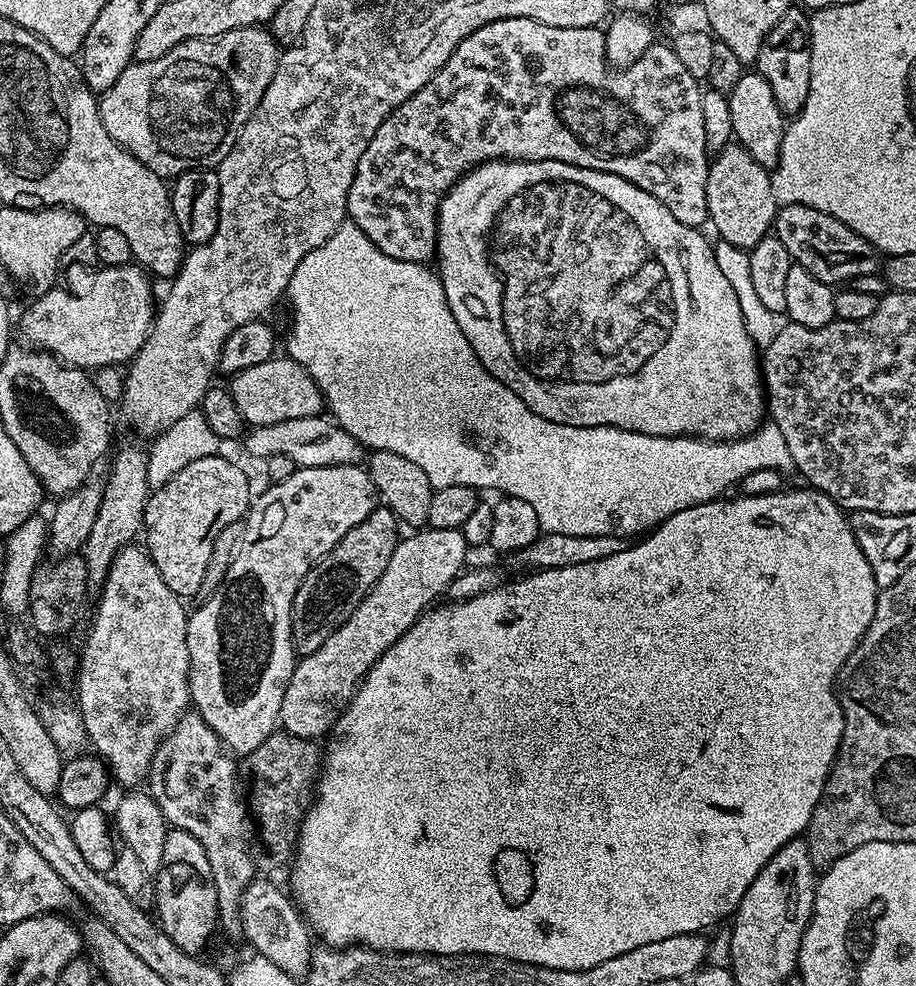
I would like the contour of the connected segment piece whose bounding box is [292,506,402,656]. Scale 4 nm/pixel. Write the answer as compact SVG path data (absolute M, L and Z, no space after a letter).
M377 506L358 526L354 526L308 571L294 594L292 607L292 647L300 656L309 656L354 614L358 602L382 578L396 545L402 539L402 525L389 508Z

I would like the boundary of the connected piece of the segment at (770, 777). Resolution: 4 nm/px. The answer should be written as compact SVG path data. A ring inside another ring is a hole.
M803 487L796 488L793 492L781 490L761 496L736 494L733 500L717 498L705 504L695 504L686 510L678 510L678 514L657 524L639 542L629 543L628 548L621 553L578 566L562 566L524 574L521 575L521 580L516 580L513 584L504 582L468 600L441 603L421 616L416 625L406 630L406 634L402 634L402 638L398 638L398 642L394 642L394 646L390 646L390 650L386 650L386 654L382 654L367 672L352 695L347 710L337 718L327 737L328 752L326 748L314 789L314 802L308 805L308 812L300 823L296 851L290 861L290 896L309 929L319 939L321 936L324 939L321 941L333 950L363 946L372 948L375 952L423 952L429 956L497 956L554 970L590 970L590 966L602 966L602 962L618 958L618 954L626 954L626 950L638 950L638 946L646 946L646 942L662 942L662 938L674 938L678 934L691 932L704 934L709 931L707 928L714 927L719 920L727 921L742 902L742 894L750 890L750 882L758 878L762 866L766 866L766 862L774 858L774 854L778 854L784 844L807 833L814 806L822 798L844 733L844 719L836 689L838 673L860 644L876 613L876 579L870 570L870 562L866 562L866 554L862 554L862 546L858 546L854 538L854 530L845 509L816 488Z

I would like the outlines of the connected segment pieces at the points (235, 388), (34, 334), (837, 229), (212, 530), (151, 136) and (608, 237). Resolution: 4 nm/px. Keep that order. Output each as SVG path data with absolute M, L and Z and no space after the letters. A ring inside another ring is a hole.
M273 358L266 362L258 362L258 366L250 366L246 370L235 373L231 377L230 395L236 408L240 411L245 425L261 428L270 426L274 422L286 422L294 418L310 418L311 416L321 415L325 411L326 401L324 393L321 392L316 380L310 378L310 374L298 362L287 358Z
M135 263L126 264L122 268L106 268L103 266L97 267L95 270L90 270L86 266L70 266L64 268L62 272L62 286L57 286L50 289L46 294L35 297L31 301L32 304L24 312L24 317L20 320L20 332L25 336L27 343L31 347L42 351L51 352L61 364L69 365L73 368L82 368L85 370L95 370L100 367L108 367L111 364L124 364L131 361L143 346L148 338L149 332L152 330L154 323L154 304L152 308L152 288L148 285L149 277L146 275L145 269L137 266Z
M783 205L776 213L774 235L780 239L782 246L786 246L786 250L790 250L793 262L810 270L810 274L824 284L847 285L854 278L873 275L882 264L876 247L866 242L866 238L838 222L838 218L822 210L814 210L814 206Z
M224 454L198 458L190 466L178 470L166 486L155 489L148 497L144 511L143 539L148 539L148 557L158 566L162 582L181 598L195 597L198 586L210 574L210 558L218 534L234 522L244 520L254 499L248 476ZM189 596L189 597L188 597Z
M264 26L239 28L230 30L221 36L213 36L210 40L187 40L174 46L174 50L170 50L170 54L162 54L162 58L154 58L154 62L129 64L126 70L122 70L118 82L114 82L114 86L110 86L110 90L102 93L98 100L102 126L106 126L106 134L110 134L110 138L114 138L114 142L118 142L118 146L122 146L127 152L134 154L134 158L138 158L138 162L142 162L147 168L154 170L154 174L165 178L181 176L183 172L188 172L192 168L215 169L222 162L222 158L226 158L226 154L230 154L242 126L246 126L250 114L254 114L258 102L262 102L262 94L266 94L266 86L270 86L270 78L274 78L274 70L278 70L282 48L281 45L276 45L275 38L267 32L268 30Z
M567 159L487 160L486 163L479 164L477 168L470 169L440 199L440 206L436 213L436 255L434 260L435 263L440 263L438 275L444 287L446 302L454 314L454 322L458 322L458 330L462 330L462 334L466 334L466 342L470 342L478 362L482 362L485 370L494 378L498 378L498 382L502 382L510 390L514 390L514 394L518 394L518 398L522 398L522 402L526 402L526 406L530 406L530 410L534 410L534 414L566 426L582 426L583 428L606 426L607 428L621 428L622 430L630 430L638 434L650 434L651 436L699 436L702 440L736 440L740 436L747 436L748 433L756 431L766 416L766 389L762 379L762 360L758 355L756 341L752 339L751 334L746 330L746 322L742 318L742 306L738 306L738 294L734 294L734 286L730 286L730 281L727 280L726 274L722 274L722 270L714 258L714 247L710 240L708 244L708 240L703 236L703 231L700 228L691 228L682 222L678 222L678 218L674 218L674 214L670 214L670 210L666 210L666 206L662 206L662 202L658 202L658 198L646 194L646 190L634 186L626 178L618 178L618 174L610 174L599 167L596 167L597 169L583 168L580 164L568 163ZM559 244L564 248L570 247L571 244L636 244L637 250L644 253L641 256L631 256L628 252L622 253L621 256L604 256L604 252L600 248L580 248L577 252L552 252ZM652 244L664 244L664 260L660 256L652 257L648 253L652 248Z

